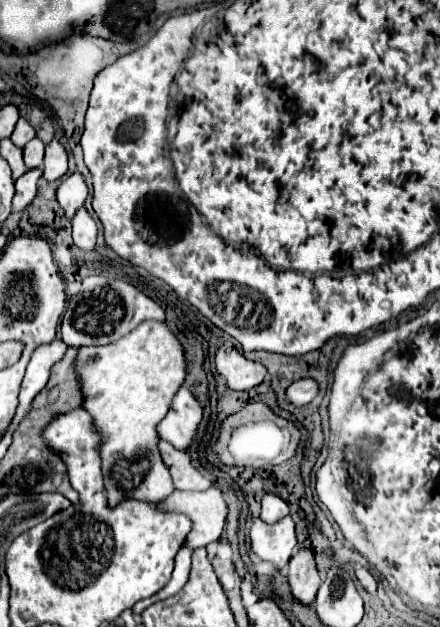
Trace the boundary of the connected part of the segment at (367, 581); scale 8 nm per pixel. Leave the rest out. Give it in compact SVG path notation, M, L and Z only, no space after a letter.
M358 567L354 575L356 575L356 579L360 581L360 585L362 585L370 595L374 595L374 593L376 593L376 589L378 589L378 579L376 579L368 569Z

